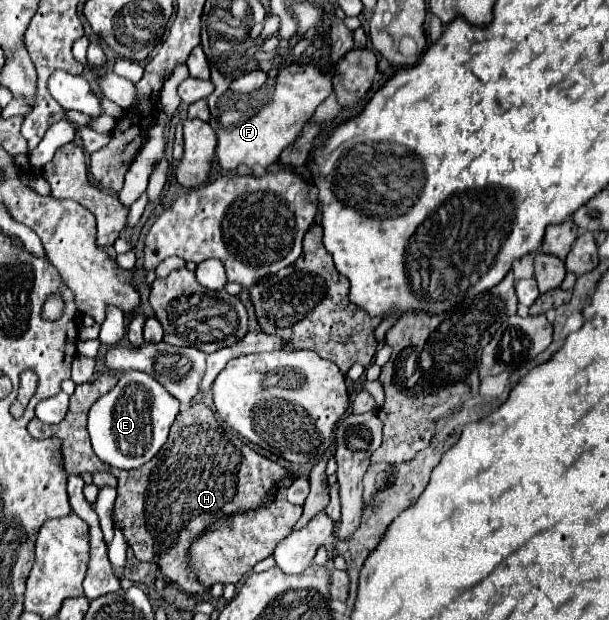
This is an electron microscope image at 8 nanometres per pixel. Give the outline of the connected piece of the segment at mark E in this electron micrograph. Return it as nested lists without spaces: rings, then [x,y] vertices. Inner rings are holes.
[[[126,371],[118,385],[102,395],[90,409],[88,433],[94,453],[116,469],[138,469],[162,449],[178,415],[180,403],[154,377],[142,371]]]

